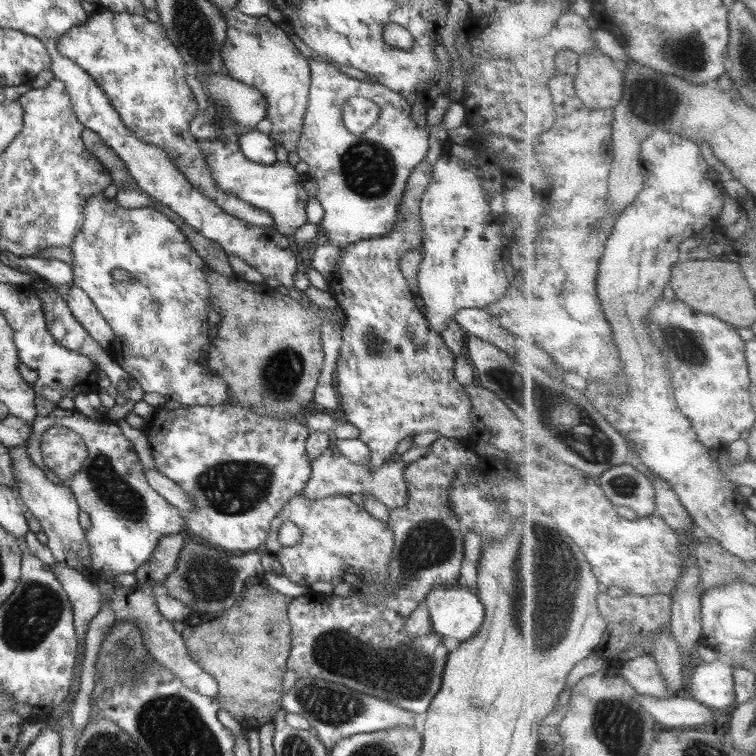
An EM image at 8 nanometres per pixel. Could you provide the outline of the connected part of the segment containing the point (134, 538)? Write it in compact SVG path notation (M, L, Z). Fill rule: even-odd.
M59 407L54 408L47 416L38 414L34 419L27 453L32 463L40 467L54 484L68 487L80 510L90 516L90 527L85 529L86 540L90 548L92 568L100 575L103 573L114 579L120 574L132 574L153 555L158 540L186 529L186 516L160 496L144 478L144 467L138 453L118 424L91 420L92 418L76 410L62 410ZM52 426L62 426L78 433L87 448L82 468L66 484L52 469L43 466L40 450L42 433Z

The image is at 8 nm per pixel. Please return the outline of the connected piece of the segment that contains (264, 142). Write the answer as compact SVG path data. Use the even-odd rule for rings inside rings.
M244 131L237 140L244 157L251 162L272 165L277 163L275 142L269 134L258 131Z

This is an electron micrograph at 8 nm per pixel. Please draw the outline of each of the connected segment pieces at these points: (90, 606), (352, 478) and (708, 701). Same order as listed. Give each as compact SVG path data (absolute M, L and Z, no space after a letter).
M57 561L49 568L56 574L71 602L80 647L85 642L87 636L85 630L88 629L90 620L102 610L106 597L102 595L97 579L89 579L66 563Z
M332 443L326 451L317 456L311 464L311 474L308 482L302 490L302 495L308 499L321 499L329 496L350 496L351 494L368 494L374 496L378 502L390 509L402 508L408 500L408 483L404 481L404 468L408 464L402 459L397 461L388 460L378 467L372 465L359 465L352 463L348 457L337 450L336 444Z
M724 657L715 662L701 662L694 668L690 685L695 700L715 710L730 710L737 706L736 669Z

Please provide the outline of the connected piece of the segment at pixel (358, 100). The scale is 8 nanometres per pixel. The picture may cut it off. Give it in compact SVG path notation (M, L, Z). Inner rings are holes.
M353 96L342 103L342 120L352 134L366 132L379 117L378 106L370 99Z

